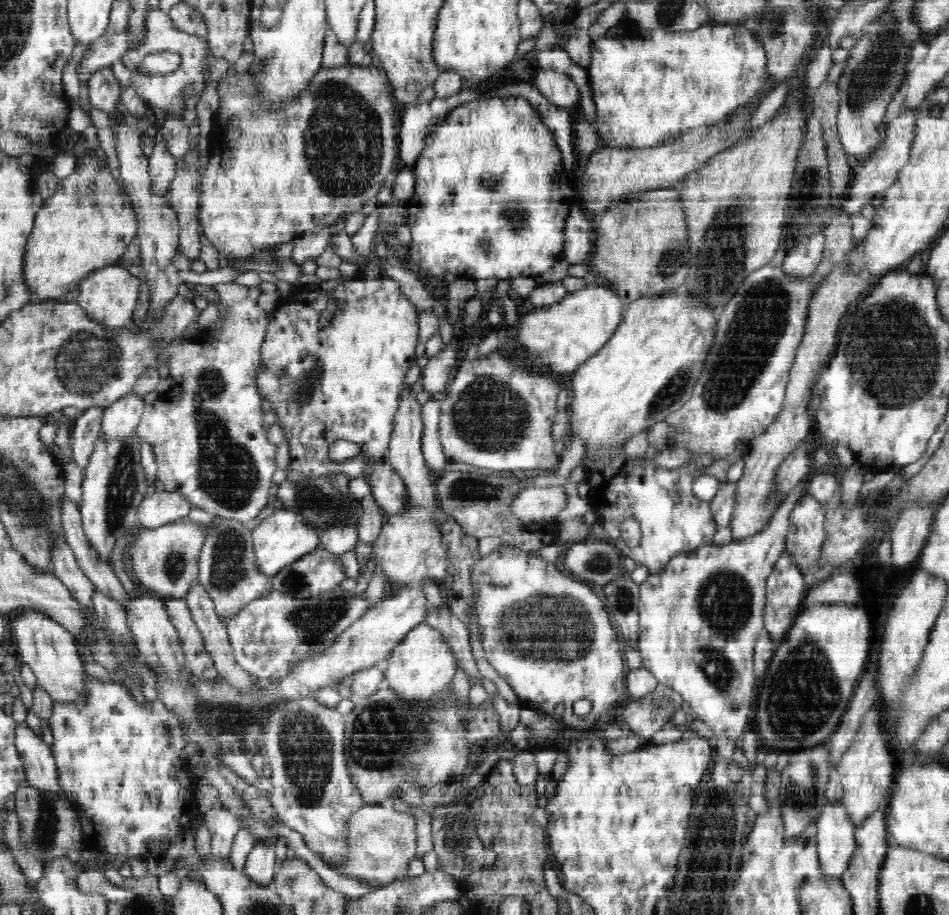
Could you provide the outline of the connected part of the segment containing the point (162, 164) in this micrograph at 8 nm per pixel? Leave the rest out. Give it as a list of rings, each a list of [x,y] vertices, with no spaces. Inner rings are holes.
[[[160,132],[155,135],[153,151],[148,157],[148,162],[152,192],[164,197],[171,190],[177,162],[174,155],[168,150],[168,145],[162,139]]]

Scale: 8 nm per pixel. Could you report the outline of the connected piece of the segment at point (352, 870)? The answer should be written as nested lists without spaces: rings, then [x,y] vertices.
[[[389,802],[366,803],[353,813],[346,825],[346,844],[349,844],[346,876],[360,878],[372,884],[375,889],[394,883],[396,876],[402,876],[408,862],[416,857],[416,820],[413,816],[396,812]]]

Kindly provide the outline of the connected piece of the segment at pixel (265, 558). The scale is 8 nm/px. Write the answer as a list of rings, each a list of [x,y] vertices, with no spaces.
[[[284,507],[276,509],[258,525],[252,526],[254,555],[256,555],[260,571],[266,576],[273,577],[288,564],[292,564],[304,554],[316,550],[320,546],[320,536],[321,532],[316,530],[316,527],[308,526],[300,513]]]

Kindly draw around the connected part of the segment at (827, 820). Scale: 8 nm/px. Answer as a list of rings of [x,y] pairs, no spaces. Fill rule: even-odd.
[[[842,801],[826,805],[816,822],[816,842],[821,865],[820,872],[826,879],[838,879],[851,864],[852,856],[854,856],[854,852],[856,851],[856,827],[849,820],[848,812],[846,812]]]

